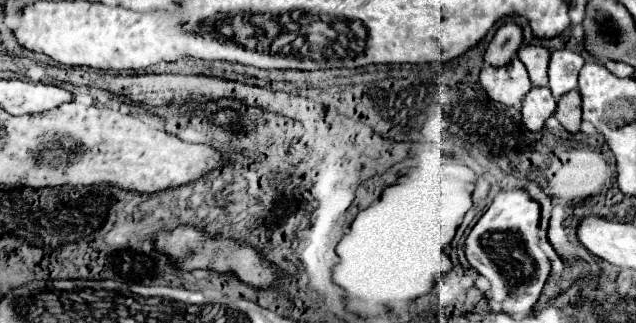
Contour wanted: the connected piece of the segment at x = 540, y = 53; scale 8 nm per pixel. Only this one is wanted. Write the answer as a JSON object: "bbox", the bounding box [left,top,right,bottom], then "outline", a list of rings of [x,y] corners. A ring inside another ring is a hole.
{"bbox":[519,46,549,86],"outline":[[[521,46],[519,60],[525,64],[533,86],[547,86],[549,52],[543,46]]]}

